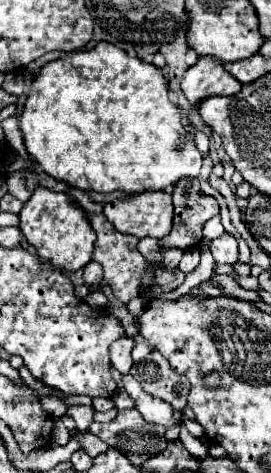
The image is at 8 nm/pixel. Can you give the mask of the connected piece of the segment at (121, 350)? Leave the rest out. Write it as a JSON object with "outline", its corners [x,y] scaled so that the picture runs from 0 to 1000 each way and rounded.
{"outline":[[[439,715],[410,727],[402,744],[410,744],[410,774],[424,782],[439,782],[446,791],[476,791],[483,774],[491,774],[491,757],[483,757],[483,740],[491,740],[498,723],[483,715]]]}

